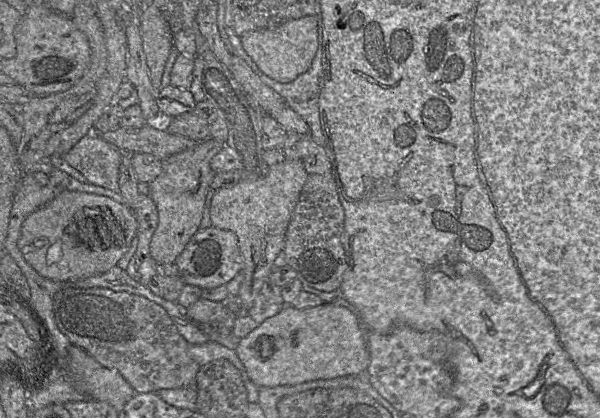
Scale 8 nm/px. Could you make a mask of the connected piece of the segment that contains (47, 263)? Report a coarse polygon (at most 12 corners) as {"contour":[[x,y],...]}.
{"contour":[[66,190],[24,220],[42,277],[116,266],[137,230],[127,205]]}

